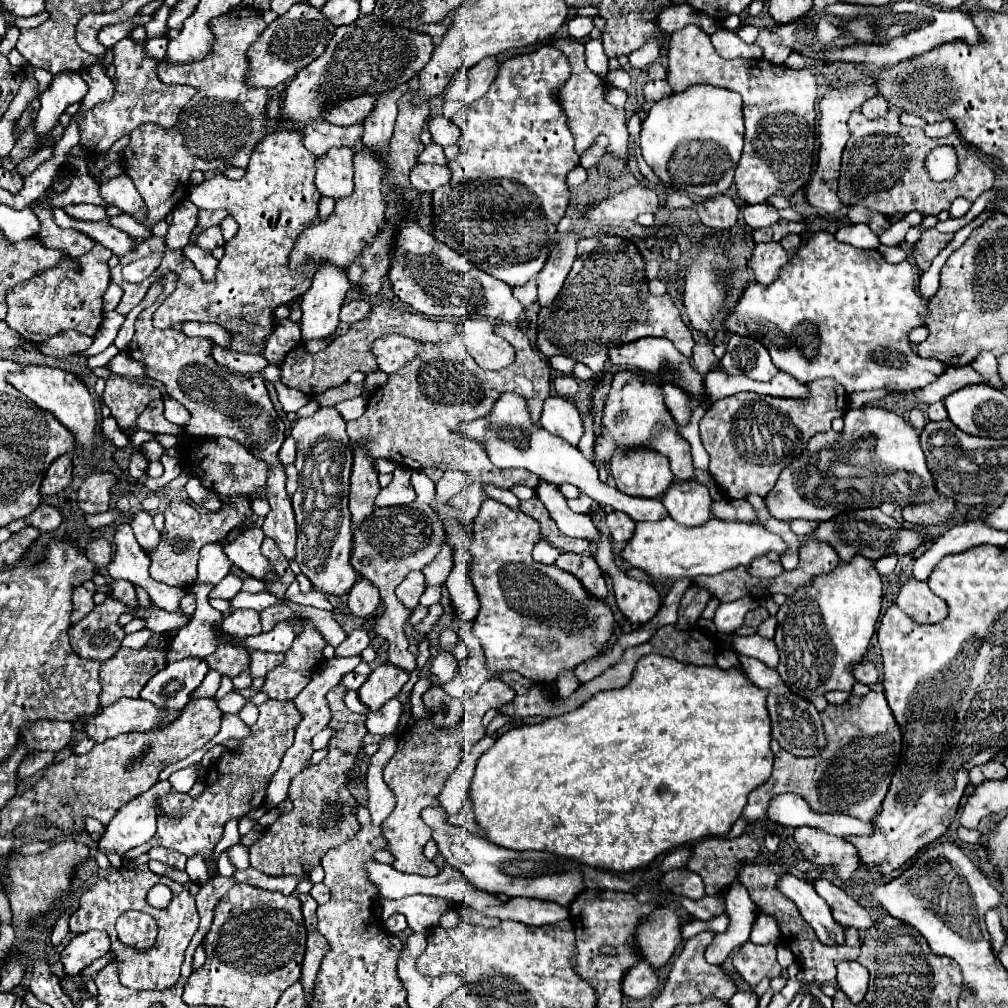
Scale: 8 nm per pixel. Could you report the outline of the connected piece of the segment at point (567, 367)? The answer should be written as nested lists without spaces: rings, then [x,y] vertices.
[[[553,356],[549,362],[551,362],[553,370],[557,370],[557,372],[565,372],[565,374],[571,374],[573,368],[575,368],[575,364],[577,364],[577,360],[567,358],[567,356]]]

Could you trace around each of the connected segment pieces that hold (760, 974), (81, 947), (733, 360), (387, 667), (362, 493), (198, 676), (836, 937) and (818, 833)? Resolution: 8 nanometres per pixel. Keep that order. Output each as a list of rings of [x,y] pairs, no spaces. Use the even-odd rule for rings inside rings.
[[[745,942],[731,956],[735,972],[755,988],[763,978],[779,978],[781,966],[775,956],[775,946],[757,946],[753,942]]]
[[[89,930],[85,934],[79,934],[61,952],[65,972],[69,976],[77,976],[85,966],[105,956],[109,948],[111,948],[111,942],[107,934],[103,934],[101,930]]]
[[[737,334],[729,338],[721,364],[729,374],[745,374],[759,382],[769,382],[779,372],[763,344],[755,338]]]
[[[381,664],[377,666],[367,682],[359,688],[359,698],[369,710],[379,710],[387,700],[397,696],[405,682],[409,680],[409,674],[393,664]]]
[[[355,448],[353,472],[351,472],[351,492],[349,492],[349,510],[353,524],[359,526],[375,510],[375,496],[379,494],[379,482],[375,470],[371,470],[371,456],[363,448]]]
[[[183,658],[177,662],[167,662],[167,666],[145,684],[141,698],[151,700],[169,712],[177,712],[187,704],[189,694],[203,682],[207,670],[209,666],[205,658]]]
[[[783,874],[777,880],[777,890],[799,908],[801,916],[815,930],[817,938],[823,940],[823,944],[843,942],[843,928],[833,922],[827,902],[815,892],[811,882],[793,874]]]
[[[803,826],[795,830],[795,840],[801,844],[801,852],[807,860],[825,868],[833,866],[843,878],[859,868],[857,848],[843,838],[831,836],[819,828]]]

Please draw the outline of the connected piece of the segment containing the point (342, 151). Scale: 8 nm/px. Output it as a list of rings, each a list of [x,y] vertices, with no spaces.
[[[335,148],[315,160],[315,186],[321,196],[337,200],[353,194],[353,156],[351,148]]]

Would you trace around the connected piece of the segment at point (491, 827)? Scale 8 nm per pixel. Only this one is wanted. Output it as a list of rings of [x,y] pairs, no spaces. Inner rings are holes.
[[[647,654],[641,658],[641,662],[637,664],[635,668],[635,674],[633,674],[633,680],[625,686],[625,688],[619,688],[619,690],[603,690],[599,694],[595,694],[589,702],[585,702],[583,708],[579,710],[573,710],[573,712],[567,712],[567,714],[561,714],[557,718],[549,718],[545,722],[539,722],[539,724],[529,724],[529,726],[519,726],[519,728],[511,728],[507,730],[505,734],[501,734],[497,738],[497,742],[479,758],[477,762],[477,768],[475,768],[475,774],[473,774],[473,780],[471,780],[471,786],[469,786],[469,798],[471,798],[471,804],[473,804],[473,814],[475,814],[475,822],[479,824],[479,828],[485,832],[485,840],[497,844],[497,846],[503,846],[503,848],[509,848],[509,850],[545,850],[545,852],[551,852],[555,856],[561,856],[561,858],[571,858],[579,864],[585,864],[585,866],[593,866],[593,868],[599,868],[599,870],[605,870],[605,872],[613,872],[613,874],[623,874],[623,872],[633,872],[637,868],[647,868],[657,856],[661,856],[663,852],[671,852],[673,848],[679,848],[683,844],[695,844],[703,838],[709,838],[709,836],[725,836],[731,832],[731,826],[733,822],[741,816],[741,810],[743,806],[747,804],[747,794],[763,784],[769,776],[771,776],[771,768],[773,768],[773,752],[769,748],[769,742],[771,742],[771,722],[769,722],[769,714],[767,714],[767,708],[765,708],[765,698],[767,698],[767,690],[761,690],[757,688],[755,684],[751,684],[745,674],[739,670],[739,668],[731,668],[731,670],[721,670],[717,666],[691,666],[691,664],[681,664],[673,658],[665,658],[661,654]]]

